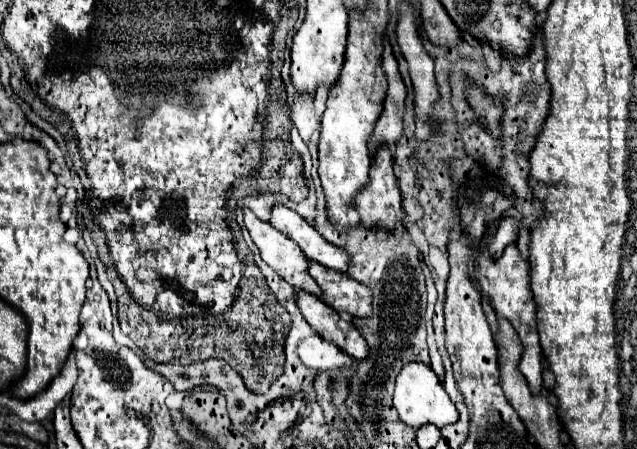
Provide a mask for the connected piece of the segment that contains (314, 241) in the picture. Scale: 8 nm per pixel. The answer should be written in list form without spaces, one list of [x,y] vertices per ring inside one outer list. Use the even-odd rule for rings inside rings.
[[[277,202],[271,208],[269,222],[273,224],[273,228],[277,228],[279,232],[295,240],[309,260],[325,264],[327,268],[333,268],[333,270],[341,270],[341,272],[347,270],[347,254],[339,252],[339,248],[323,240],[319,232],[313,226],[309,226],[307,220],[303,220],[295,210]]]

